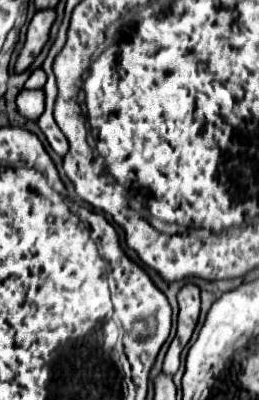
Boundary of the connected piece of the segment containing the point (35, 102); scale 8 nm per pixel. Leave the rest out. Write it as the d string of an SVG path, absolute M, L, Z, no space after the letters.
M23 89L17 95L17 107L19 107L19 113L23 117L37 121L39 115L43 113L43 109L45 109L45 91L43 89L37 89L37 91Z

